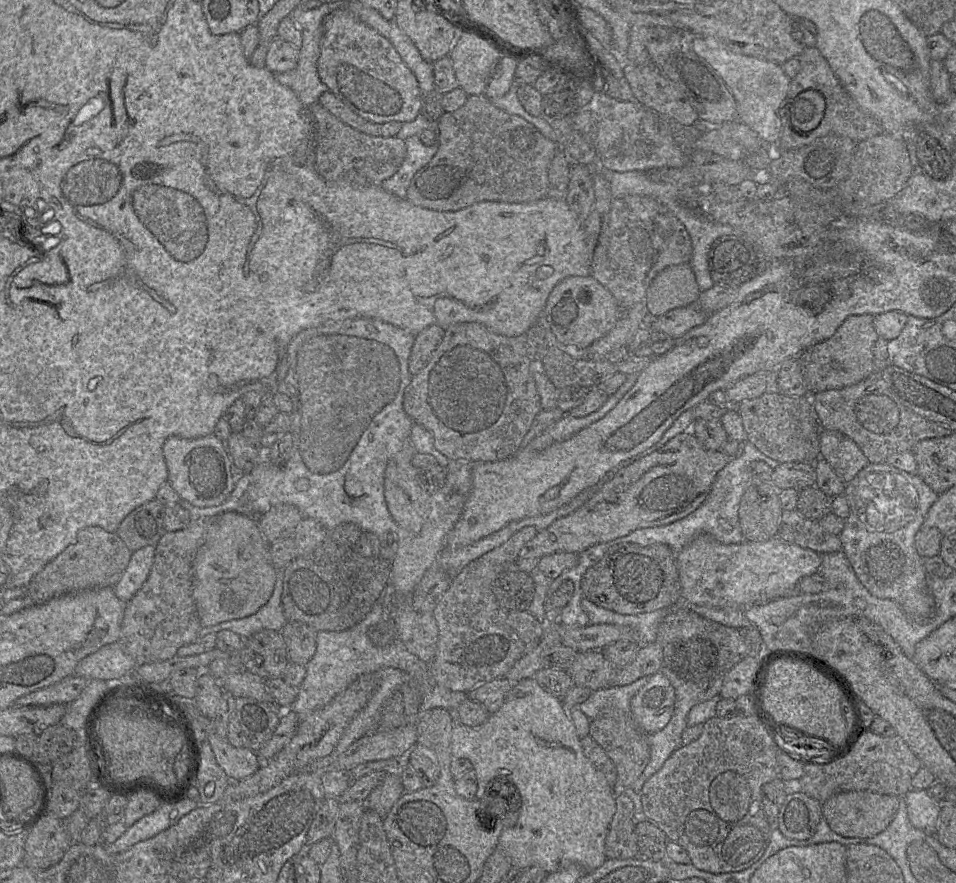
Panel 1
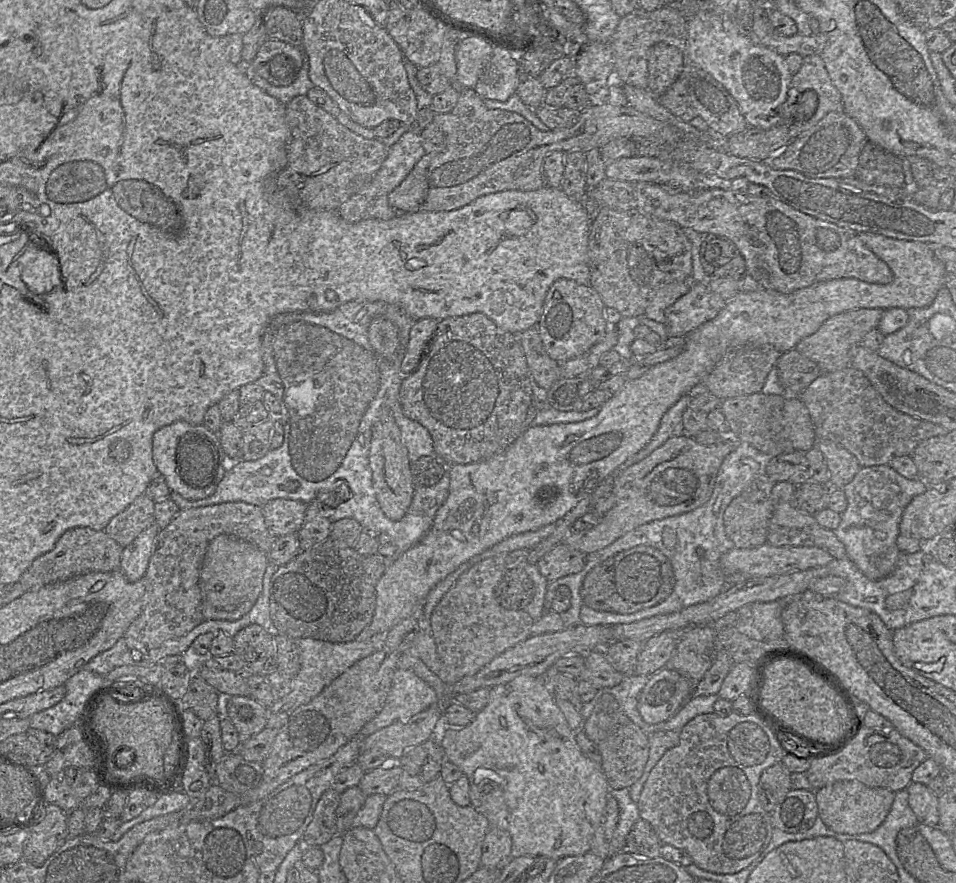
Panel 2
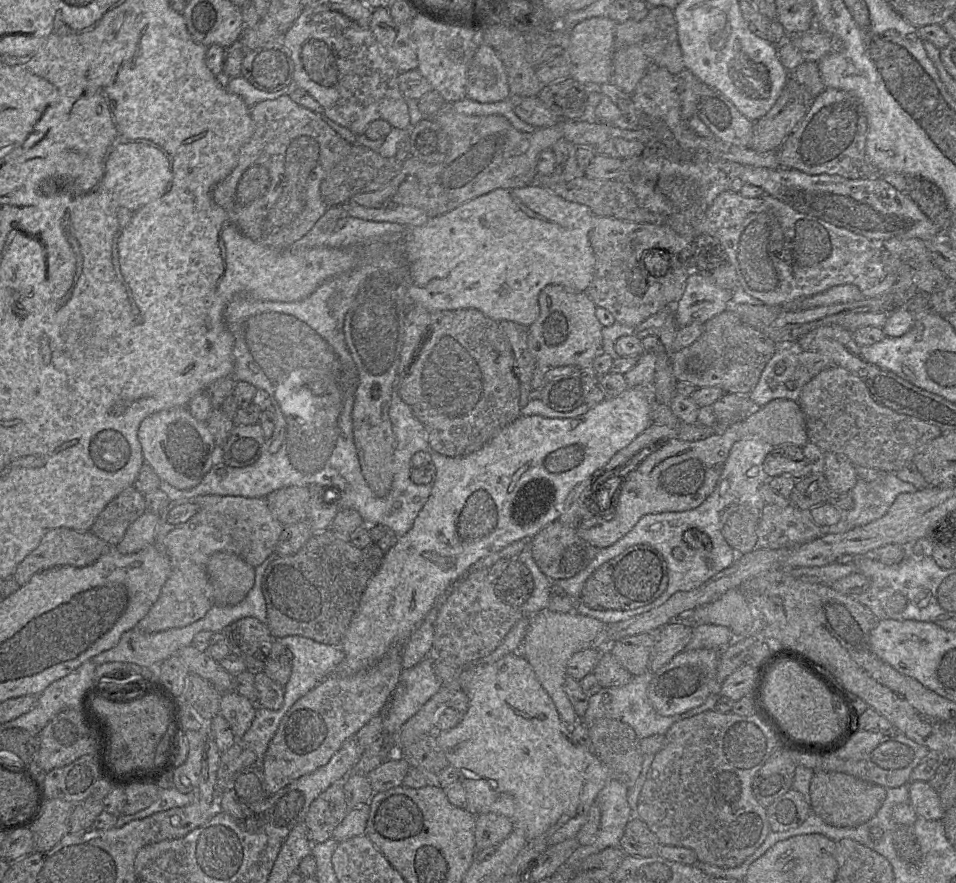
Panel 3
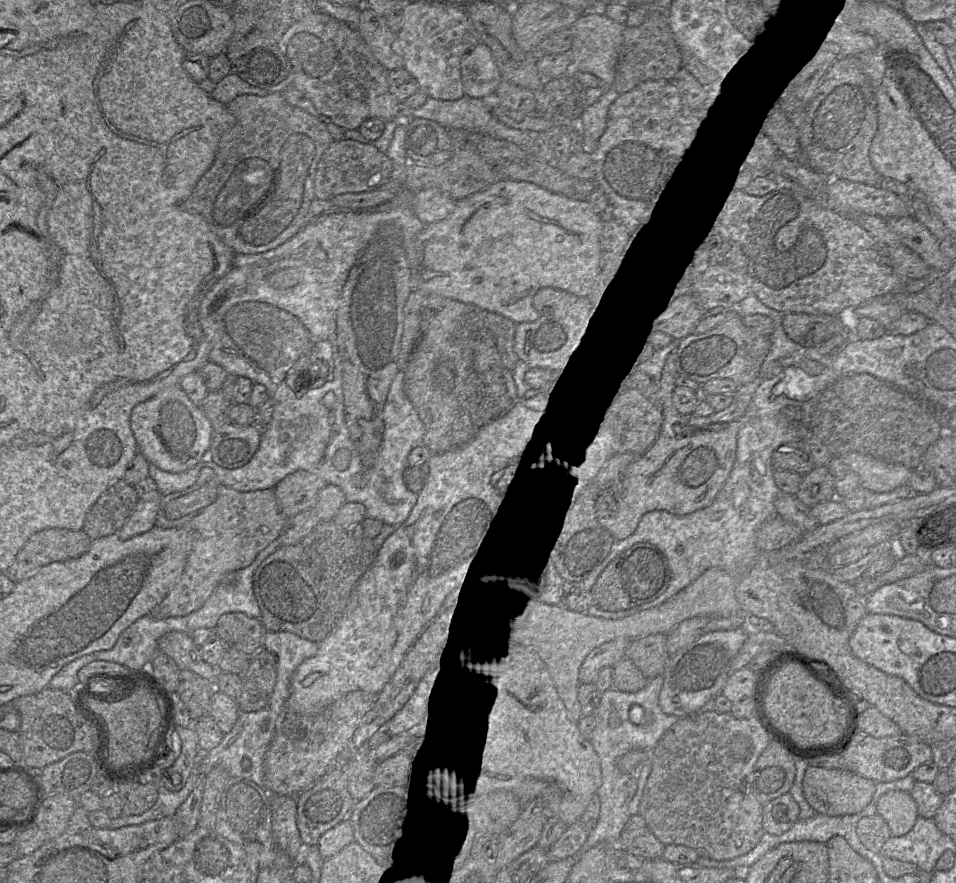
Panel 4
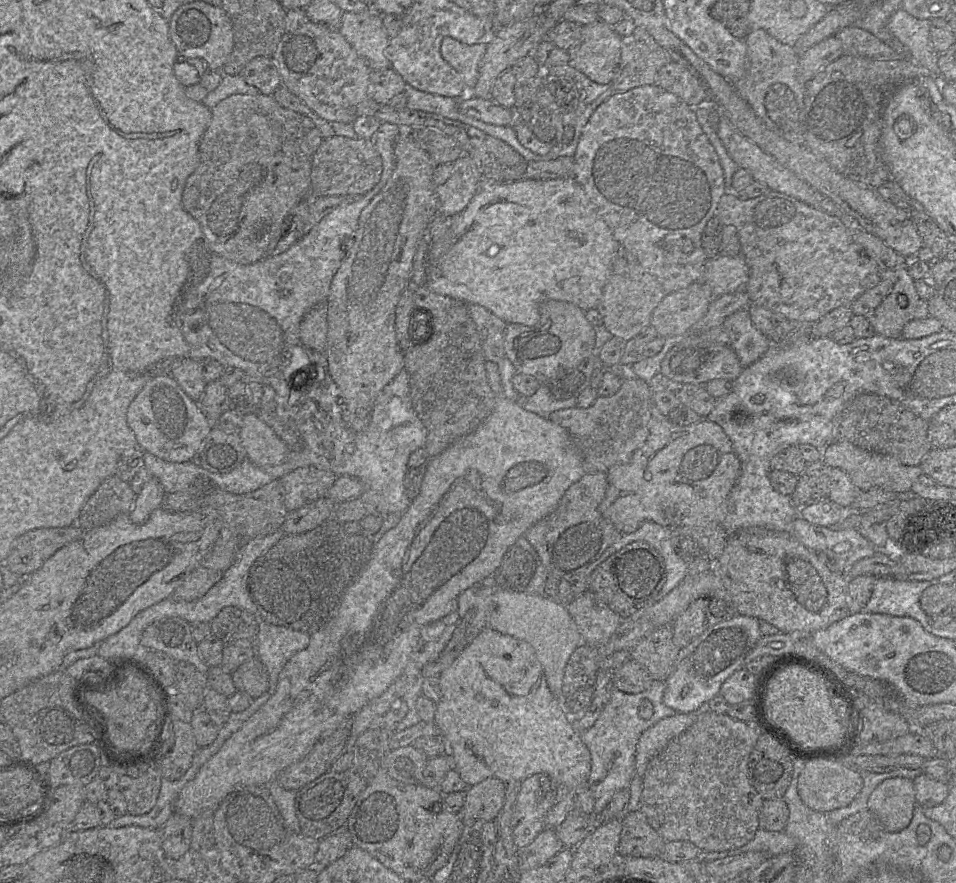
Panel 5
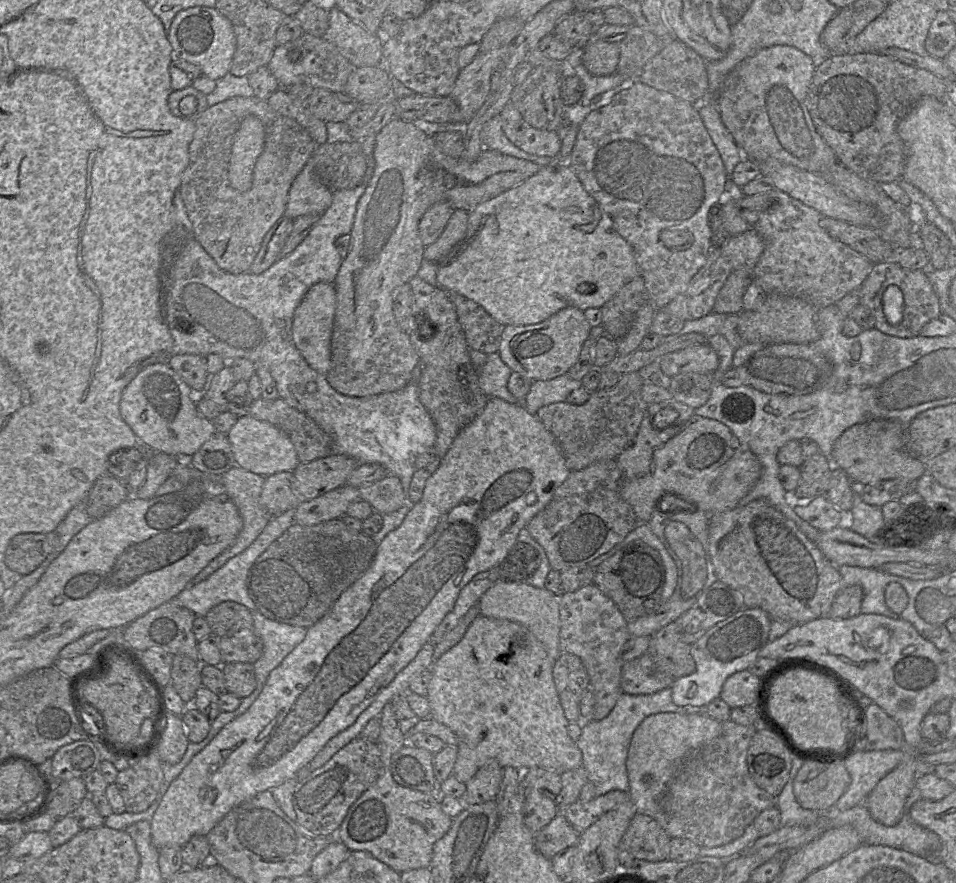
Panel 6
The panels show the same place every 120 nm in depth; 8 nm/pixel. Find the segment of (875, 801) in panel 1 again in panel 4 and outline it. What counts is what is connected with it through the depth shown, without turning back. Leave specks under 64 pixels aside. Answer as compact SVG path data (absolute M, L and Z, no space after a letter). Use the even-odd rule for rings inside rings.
M808 766L802 782L803 794L809 805L819 814L843 816L860 813L873 799L876 783L846 769L827 769Z

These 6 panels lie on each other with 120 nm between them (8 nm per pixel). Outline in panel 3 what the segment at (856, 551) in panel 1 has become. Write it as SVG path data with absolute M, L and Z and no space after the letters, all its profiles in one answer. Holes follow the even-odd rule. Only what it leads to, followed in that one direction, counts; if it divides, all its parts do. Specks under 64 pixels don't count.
M881 472L879 477L871 482L858 479L850 491L854 502L852 509L844 513L835 528L824 530L847 531L873 522L887 513L899 494L916 491L918 489L914 485L902 481L892 472Z

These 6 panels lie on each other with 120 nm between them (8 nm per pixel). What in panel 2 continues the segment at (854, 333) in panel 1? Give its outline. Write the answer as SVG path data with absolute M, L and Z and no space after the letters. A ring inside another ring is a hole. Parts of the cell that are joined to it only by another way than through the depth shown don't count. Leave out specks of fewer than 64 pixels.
M858 309L834 315L827 319L815 333L799 341L795 350L815 362L821 373L850 368L851 350L861 345L866 334L878 327L884 312L885 310L882 309Z

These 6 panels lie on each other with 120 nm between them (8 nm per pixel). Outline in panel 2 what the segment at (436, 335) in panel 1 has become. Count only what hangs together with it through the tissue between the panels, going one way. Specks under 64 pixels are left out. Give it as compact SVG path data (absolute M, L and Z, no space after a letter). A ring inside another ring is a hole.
M426 317L415 320L409 334L405 355L401 362L403 375L412 373L420 364L426 349L436 333L438 321Z

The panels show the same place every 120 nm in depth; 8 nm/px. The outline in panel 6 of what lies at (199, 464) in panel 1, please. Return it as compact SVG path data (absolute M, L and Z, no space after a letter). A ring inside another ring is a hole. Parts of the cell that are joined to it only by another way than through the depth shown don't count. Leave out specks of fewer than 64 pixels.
M168 364L143 368L123 390L119 410L143 447L184 458L189 464L191 456L216 432L212 422L198 412L195 393Z

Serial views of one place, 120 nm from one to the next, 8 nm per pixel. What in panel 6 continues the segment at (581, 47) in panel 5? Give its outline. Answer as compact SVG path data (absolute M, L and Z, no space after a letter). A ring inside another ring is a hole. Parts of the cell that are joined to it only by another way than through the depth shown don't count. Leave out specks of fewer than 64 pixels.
M593 37L583 47L582 63L592 75L611 75L617 70L619 48L618 42L607 42Z

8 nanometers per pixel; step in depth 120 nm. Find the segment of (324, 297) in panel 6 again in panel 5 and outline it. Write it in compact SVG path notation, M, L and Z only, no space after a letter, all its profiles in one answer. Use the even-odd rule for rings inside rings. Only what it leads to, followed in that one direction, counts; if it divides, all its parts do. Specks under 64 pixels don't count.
M324 301L312 307L303 317L300 339L308 348L326 353L327 333L327 301Z

